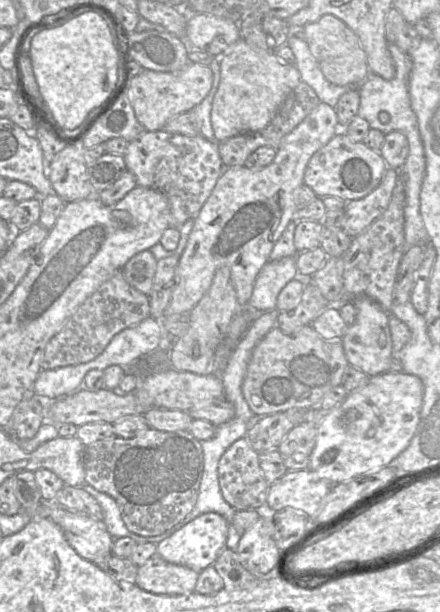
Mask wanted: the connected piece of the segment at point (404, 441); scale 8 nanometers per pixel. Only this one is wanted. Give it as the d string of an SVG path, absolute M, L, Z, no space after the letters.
M398 372L382 373L370 377L366 386L349 392L342 404L326 410L326 415L316 424L316 444L310 457L309 469L330 484L338 484L366 472L388 466L409 446L416 433L420 421L423 394L423 383L415 375Z

